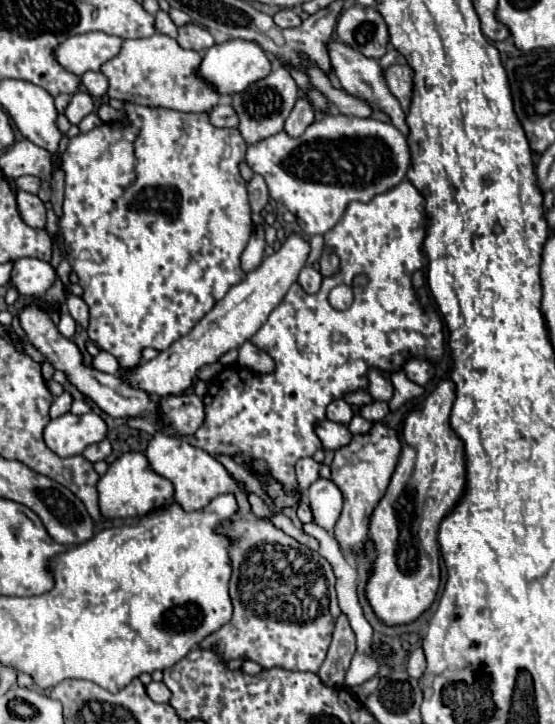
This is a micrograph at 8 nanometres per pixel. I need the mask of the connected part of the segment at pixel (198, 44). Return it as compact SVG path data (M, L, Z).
M187 23L183 27L179 27L179 33L177 33L177 43L183 47L183 49L195 49L195 51L207 51L209 47L215 45L215 39L213 35L197 25L197 23Z

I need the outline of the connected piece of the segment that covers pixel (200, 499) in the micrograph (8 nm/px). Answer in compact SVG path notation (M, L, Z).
M157 431L155 437L149 441L149 447L147 447L145 455L149 459L151 469L173 483L173 487L175 487L175 501L185 511L203 509L211 499L215 499L221 493L237 493L239 513L245 515L249 511L249 503L247 503L245 491L241 491L237 487L237 483L231 479L231 475L225 471L225 467L219 461L215 461L209 453L189 445L187 441L171 439L171 435L163 435L163 431Z

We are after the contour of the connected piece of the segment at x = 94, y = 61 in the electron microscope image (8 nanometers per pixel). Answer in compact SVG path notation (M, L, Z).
M83 33L65 39L55 49L57 63L73 73L83 75L85 71L99 71L99 67L113 59L121 51L121 37L113 37L107 33Z

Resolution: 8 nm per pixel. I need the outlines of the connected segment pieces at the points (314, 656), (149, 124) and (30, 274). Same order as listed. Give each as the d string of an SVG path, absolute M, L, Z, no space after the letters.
M235 517L229 525L223 525L217 531L227 533L235 541L235 545L229 551L231 565L233 565L229 593L235 611L233 611L233 619L227 625L223 625L219 631L215 631L213 635L201 641L201 647L211 647L211 645L217 647L217 651L225 661L247 657L265 669L283 667L289 671L317 673L317 669L321 667L327 655L335 621L341 613L335 597L335 575L327 559L323 559L317 551L311 551L309 547L297 543L293 537L285 535L283 531L275 529L265 519L247 521Z
M125 103L121 107L125 115L123 121L103 123L85 135L77 135L69 139L65 153L61 155L63 173L65 173L65 201L63 201L63 217L59 225L65 237L65 251L73 271L79 277L79 285L83 287L83 301L89 305L89 339L97 343L103 351L109 351L123 369L131 369L141 361L141 351L145 347L153 347L165 351L187 335L191 327L207 313L211 307L223 299L223 295L235 283L243 281L243 269L239 267L239 257L255 229L251 219L251 205L245 189L245 181L239 175L239 161L245 159L247 145L237 129L217 129L209 123L207 113L179 113L171 109L153 109L143 105Z
M17 259L13 263L9 287L25 297L43 297L55 281L55 269L41 259Z

